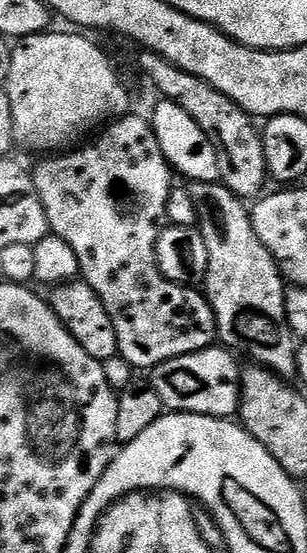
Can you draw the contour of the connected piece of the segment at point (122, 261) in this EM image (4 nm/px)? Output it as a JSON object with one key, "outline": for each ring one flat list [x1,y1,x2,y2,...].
{"outline":[[129,114,111,121,96,138,97,140,93,144,85,143,83,146,73,147,63,154,52,154,41,159,44,161,37,168,33,167,31,173,34,186,38,190,38,198,42,198,42,206,46,210,51,235,62,238,62,242,66,242,66,246,70,246,70,250,74,250,74,254,78,254,78,266,83,283,89,284,94,290,94,294,98,294,98,298,102,298,102,306,106,306,106,314,110,314,110,322,114,322,117,353,122,358,126,358,126,362,130,362,133,369,151,370,157,368,162,362,170,362,170,358,182,358,182,354,194,354,203,348,213,347,214,341,217,339,217,326,215,312,212,305,209,304,207,296,203,291,187,288,167,280,156,261,158,238,167,217,167,202,174,189,174,183,172,183,174,172,167,158,162,154,162,146,158,146,158,138,154,134,151,123,145,117,143,120,140,116]]}

